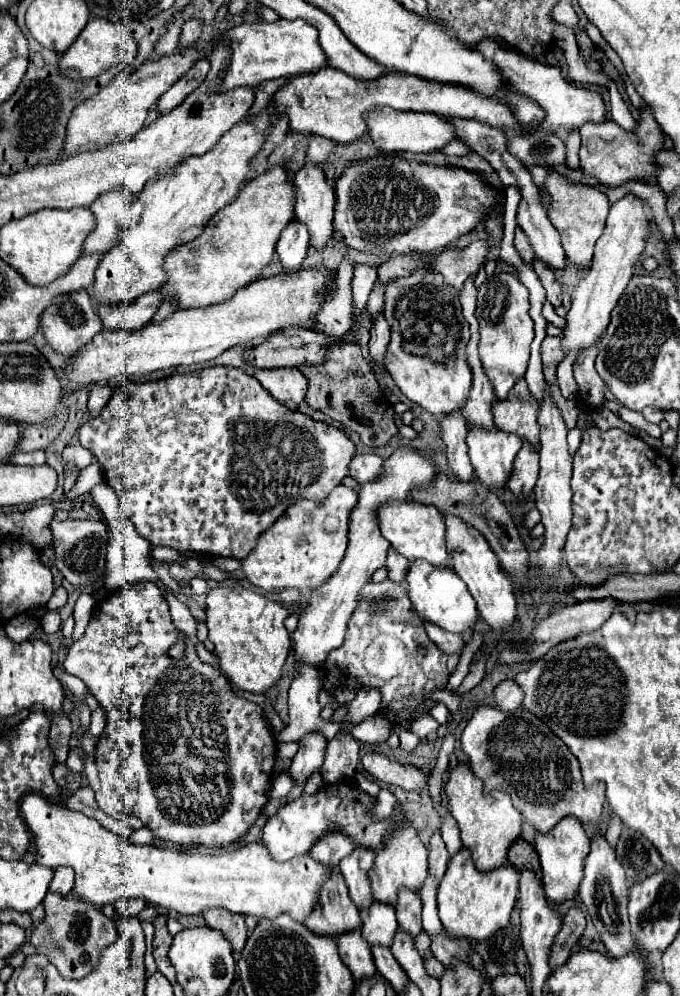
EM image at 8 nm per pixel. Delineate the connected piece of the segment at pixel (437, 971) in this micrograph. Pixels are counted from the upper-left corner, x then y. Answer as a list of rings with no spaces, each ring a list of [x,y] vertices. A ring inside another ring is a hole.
[[[435,957],[425,959],[423,963],[425,963],[425,971],[427,971],[431,977],[435,977],[435,979],[439,979],[439,977],[441,977],[441,971],[445,971],[443,963],[441,963],[441,961],[437,961]]]

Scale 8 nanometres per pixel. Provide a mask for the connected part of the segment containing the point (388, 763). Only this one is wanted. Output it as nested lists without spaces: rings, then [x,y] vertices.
[[[369,755],[361,759],[363,769],[379,783],[395,785],[401,789],[417,789],[423,785],[423,781],[429,781],[429,775],[425,775],[421,769],[417,769],[411,763],[401,763],[397,759],[389,759],[385,755]]]

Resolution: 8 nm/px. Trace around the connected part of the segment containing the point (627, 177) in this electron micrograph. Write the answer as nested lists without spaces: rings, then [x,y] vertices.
[[[649,107],[641,111],[639,117],[639,127],[635,133],[623,131],[617,123],[585,123],[579,133],[581,133],[581,149],[579,149],[579,161],[581,169],[587,175],[597,177],[603,185],[607,187],[619,187],[625,181],[647,181],[657,173],[657,163],[655,163],[655,153],[663,149],[663,131],[657,127],[657,121],[653,119]]]

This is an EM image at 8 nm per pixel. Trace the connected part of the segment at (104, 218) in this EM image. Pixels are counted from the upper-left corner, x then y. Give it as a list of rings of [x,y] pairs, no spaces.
[[[115,189],[101,195],[89,209],[95,215],[95,229],[85,239],[83,255],[99,253],[105,255],[121,241],[121,231],[125,231],[125,223],[129,223],[129,207],[131,195]]]

